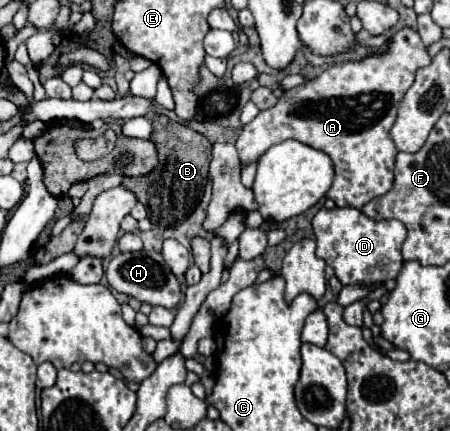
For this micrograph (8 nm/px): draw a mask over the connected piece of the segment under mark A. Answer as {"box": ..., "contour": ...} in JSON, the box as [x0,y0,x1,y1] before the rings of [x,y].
{"box":[236,27,432,209],"contour":[[[408,27],[400,29],[390,37],[384,55],[370,55],[360,63],[332,65],[306,85],[286,91],[274,107],[260,111],[252,123],[244,125],[236,141],[240,161],[256,161],[268,147],[296,139],[332,157],[336,177],[326,197],[334,199],[338,207],[362,209],[368,201],[384,195],[392,187],[392,155],[396,157],[398,149],[390,139],[390,129],[396,121],[398,103],[412,87],[416,71],[430,65],[430,61],[432,57],[420,35]]]}

